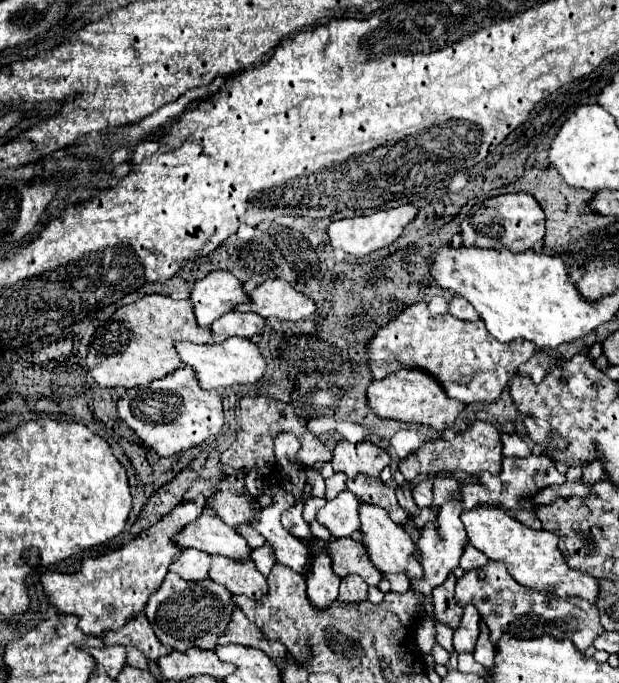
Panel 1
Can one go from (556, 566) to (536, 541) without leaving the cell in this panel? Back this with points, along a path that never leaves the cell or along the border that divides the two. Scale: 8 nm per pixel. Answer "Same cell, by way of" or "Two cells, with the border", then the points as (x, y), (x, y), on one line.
Same cell, by way of (558, 558), (542, 543)

